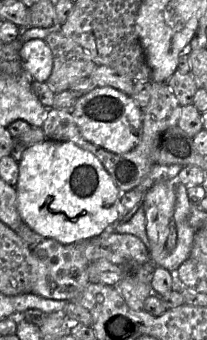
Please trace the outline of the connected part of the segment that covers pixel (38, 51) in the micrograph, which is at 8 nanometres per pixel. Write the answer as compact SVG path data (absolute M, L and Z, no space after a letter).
M32 39L23 43L21 49L23 71L33 81L46 82L50 77L53 59L52 51L42 39Z

